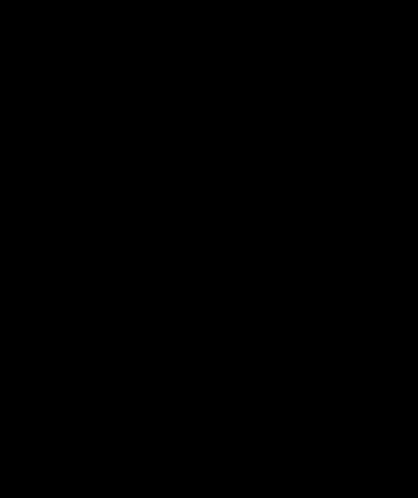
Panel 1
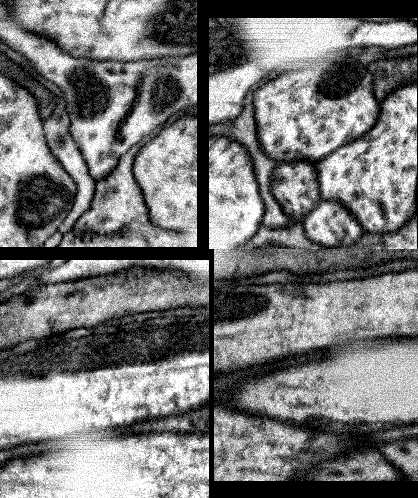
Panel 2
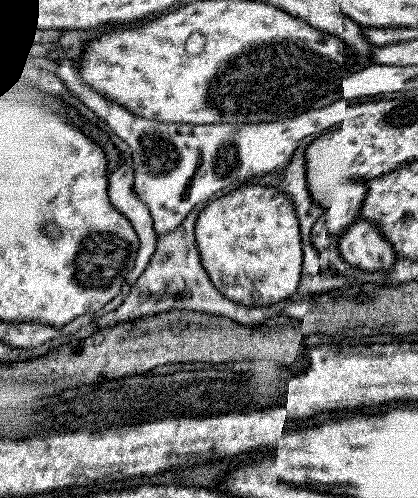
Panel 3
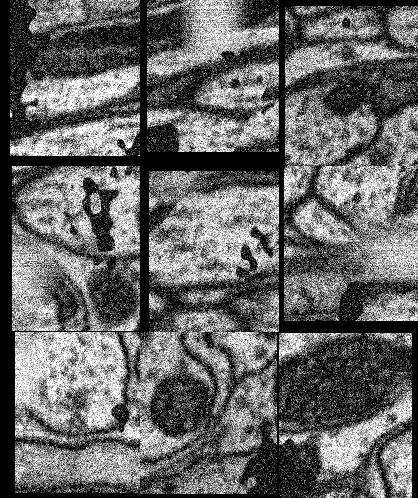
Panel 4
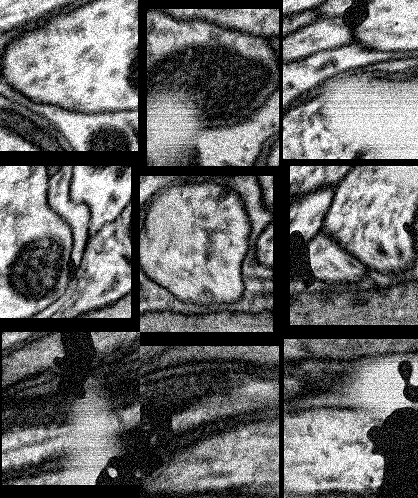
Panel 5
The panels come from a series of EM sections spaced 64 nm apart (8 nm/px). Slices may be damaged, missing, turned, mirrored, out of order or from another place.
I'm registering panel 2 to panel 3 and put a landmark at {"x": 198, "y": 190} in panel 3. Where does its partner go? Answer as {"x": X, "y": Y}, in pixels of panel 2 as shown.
{"x": 135, "y": 129}

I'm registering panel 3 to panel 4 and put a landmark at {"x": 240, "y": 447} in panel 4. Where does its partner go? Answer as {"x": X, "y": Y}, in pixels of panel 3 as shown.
{"x": 154, "y": 308}

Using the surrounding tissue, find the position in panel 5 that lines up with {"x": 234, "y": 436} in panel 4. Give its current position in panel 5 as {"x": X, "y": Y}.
{"x": 103, "y": 283}

